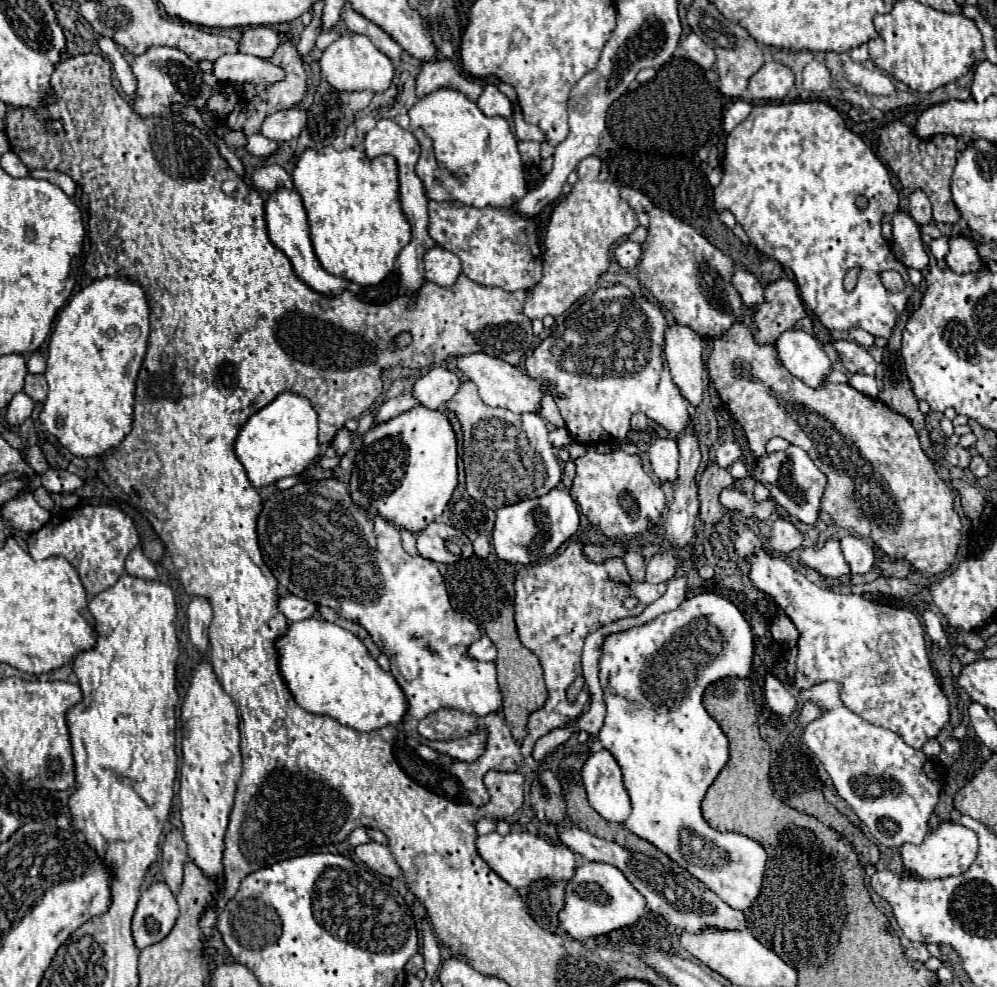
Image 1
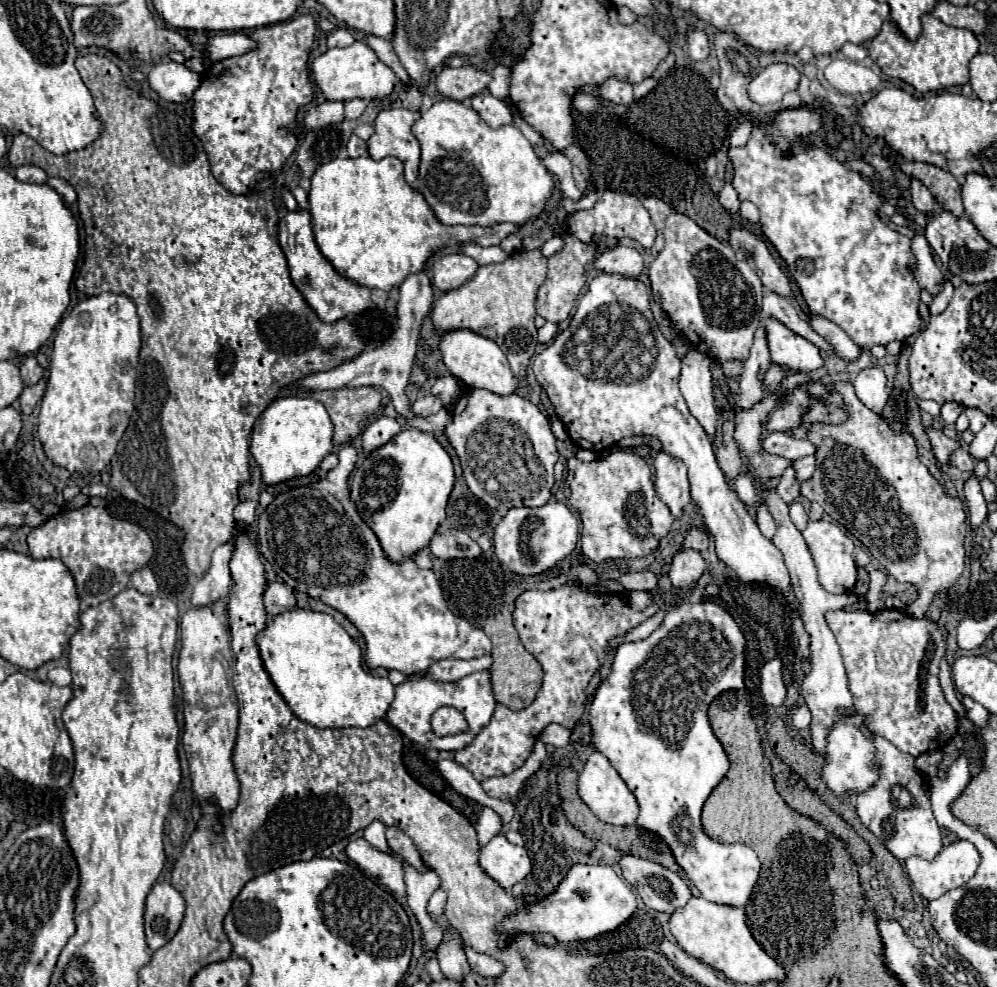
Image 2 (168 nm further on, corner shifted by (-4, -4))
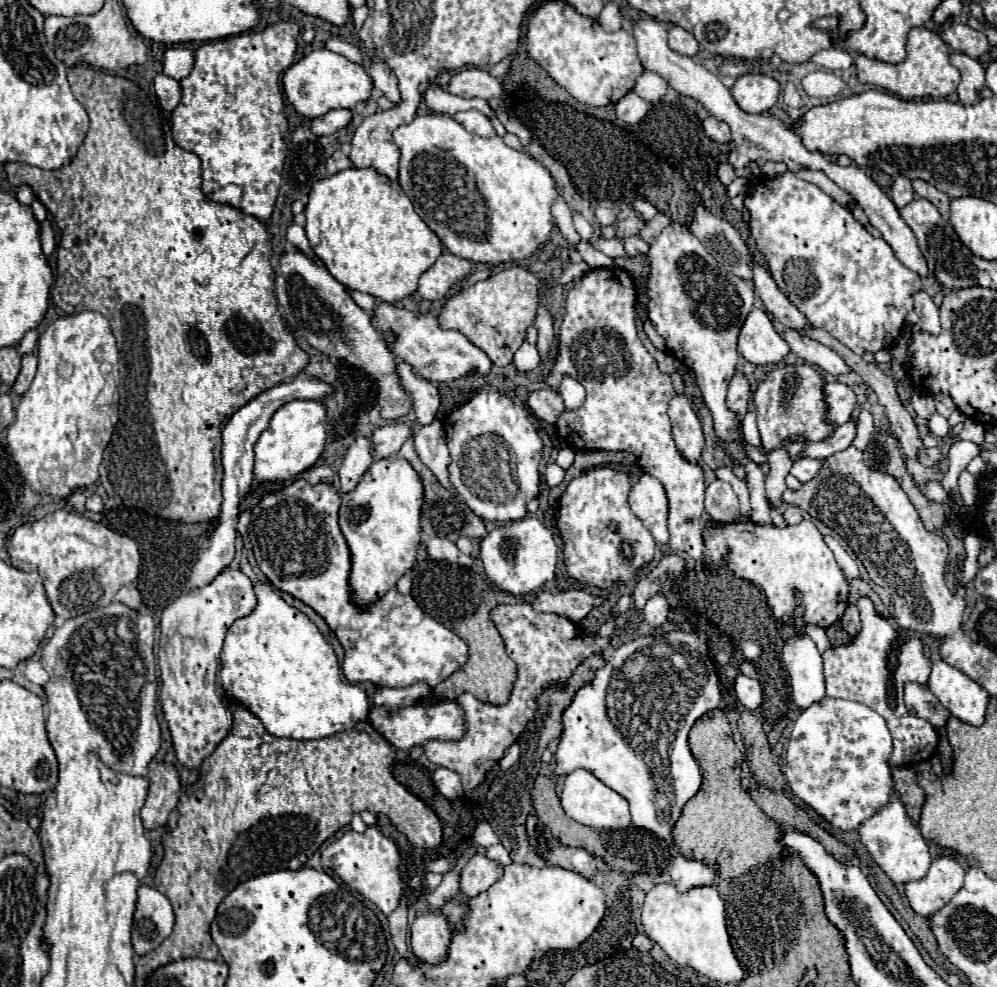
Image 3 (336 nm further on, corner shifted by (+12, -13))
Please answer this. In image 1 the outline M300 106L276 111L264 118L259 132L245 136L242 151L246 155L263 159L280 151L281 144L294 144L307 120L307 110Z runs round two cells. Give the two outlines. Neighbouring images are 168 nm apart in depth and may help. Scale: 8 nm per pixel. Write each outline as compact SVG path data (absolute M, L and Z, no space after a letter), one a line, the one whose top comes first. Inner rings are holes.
M300 106L276 111L264 118L260 125L260 134L276 142L294 144L300 136L307 120L307 110Z
M253 132L253 134L245 136L245 145L242 151L248 151L246 155L255 156L256 158L263 159L280 151L281 144L276 140L267 139L260 132Z

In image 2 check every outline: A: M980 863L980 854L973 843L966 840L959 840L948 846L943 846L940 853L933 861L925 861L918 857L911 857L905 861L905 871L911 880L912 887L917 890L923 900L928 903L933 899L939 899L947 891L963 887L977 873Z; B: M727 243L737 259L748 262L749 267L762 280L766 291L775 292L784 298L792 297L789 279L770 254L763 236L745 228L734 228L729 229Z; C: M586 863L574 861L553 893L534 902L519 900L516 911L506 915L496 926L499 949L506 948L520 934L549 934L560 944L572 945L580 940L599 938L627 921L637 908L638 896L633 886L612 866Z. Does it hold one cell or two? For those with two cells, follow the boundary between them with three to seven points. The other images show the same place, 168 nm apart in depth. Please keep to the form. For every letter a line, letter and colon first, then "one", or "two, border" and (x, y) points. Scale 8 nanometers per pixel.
A: one
B: one
C: one

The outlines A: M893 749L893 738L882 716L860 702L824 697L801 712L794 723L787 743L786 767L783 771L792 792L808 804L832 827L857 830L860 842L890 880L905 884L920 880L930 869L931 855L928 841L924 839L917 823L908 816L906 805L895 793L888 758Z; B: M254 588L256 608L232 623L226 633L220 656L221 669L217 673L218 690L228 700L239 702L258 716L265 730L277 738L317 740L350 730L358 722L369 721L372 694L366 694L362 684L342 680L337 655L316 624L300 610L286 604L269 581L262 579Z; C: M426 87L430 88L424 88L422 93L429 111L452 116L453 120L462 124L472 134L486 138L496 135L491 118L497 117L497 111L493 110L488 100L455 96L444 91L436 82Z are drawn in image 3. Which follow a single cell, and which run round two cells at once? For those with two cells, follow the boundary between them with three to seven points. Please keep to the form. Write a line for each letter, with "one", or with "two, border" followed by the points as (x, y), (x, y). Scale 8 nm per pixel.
A: two, border (894, 793), (887, 799), (886, 803), (868, 816), (857, 829)
B: one
C: two, border (452, 116), (457, 111), (475, 108), (490, 118)

